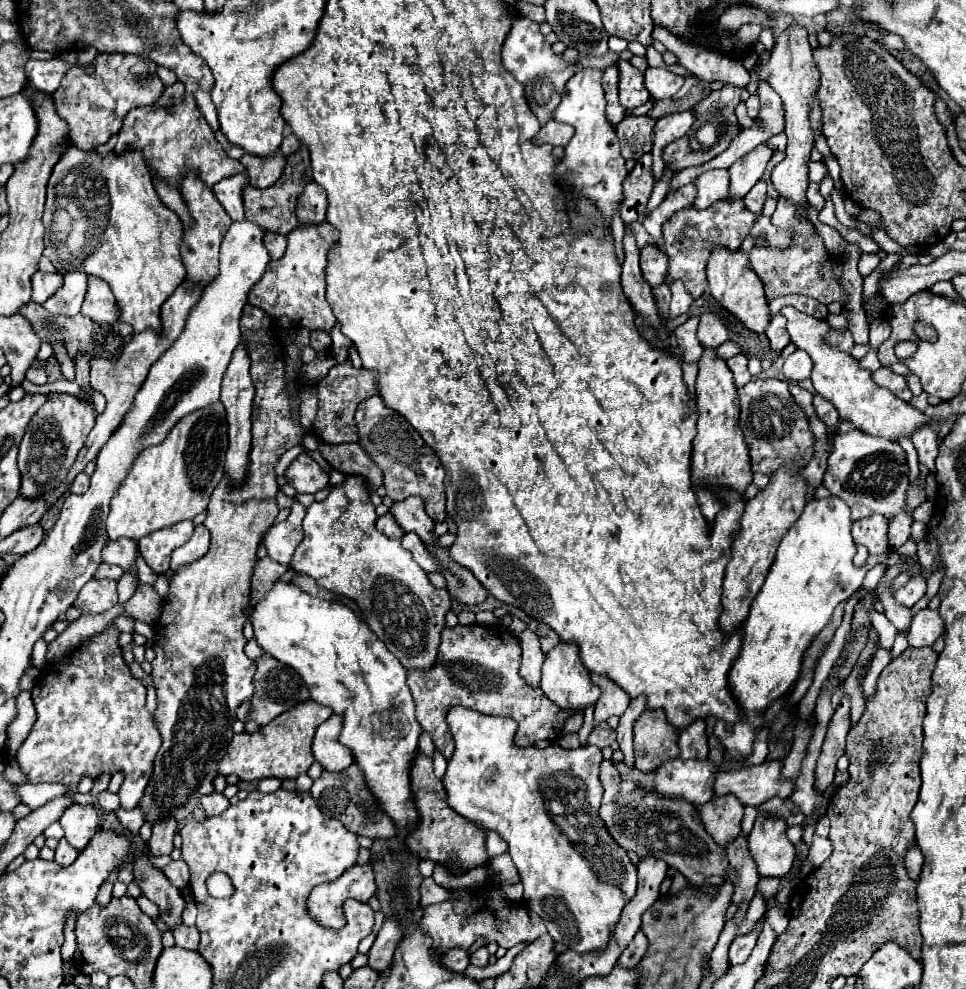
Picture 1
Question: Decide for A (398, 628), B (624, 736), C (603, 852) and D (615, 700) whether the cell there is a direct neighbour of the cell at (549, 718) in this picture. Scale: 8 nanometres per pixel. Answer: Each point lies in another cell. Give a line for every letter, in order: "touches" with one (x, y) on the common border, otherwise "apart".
A: touches (435, 658)
B: apart
C: touches (486, 714)
D: apart

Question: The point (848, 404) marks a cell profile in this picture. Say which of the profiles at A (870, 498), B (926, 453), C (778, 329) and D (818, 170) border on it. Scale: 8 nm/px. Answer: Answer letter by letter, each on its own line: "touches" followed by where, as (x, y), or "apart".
A: touches (867, 431)
B: touches (923, 425)
C: touches (785, 326)
D: apart

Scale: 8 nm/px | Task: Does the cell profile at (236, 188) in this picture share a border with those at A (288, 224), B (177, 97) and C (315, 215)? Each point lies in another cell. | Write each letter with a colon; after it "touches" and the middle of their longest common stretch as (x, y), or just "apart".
A: touches (242, 201)
B: touches (228, 177)
C: apart

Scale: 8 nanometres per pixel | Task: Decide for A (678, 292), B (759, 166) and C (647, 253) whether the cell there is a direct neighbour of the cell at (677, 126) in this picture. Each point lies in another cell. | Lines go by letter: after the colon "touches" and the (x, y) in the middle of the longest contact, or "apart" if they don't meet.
A: apart
B: apart
C: apart

